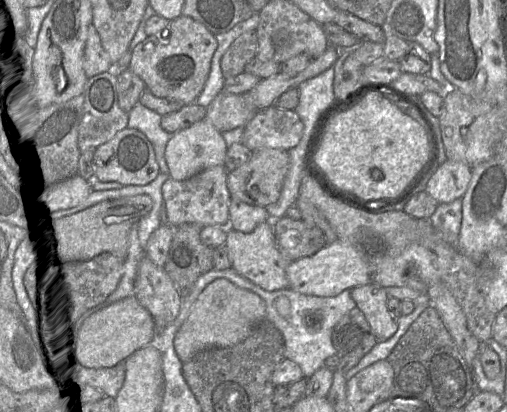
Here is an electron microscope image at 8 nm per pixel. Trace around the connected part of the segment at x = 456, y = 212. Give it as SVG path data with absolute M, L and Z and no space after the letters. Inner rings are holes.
M461 198L450 203L438 203L435 212L428 220L440 233L443 240L456 246L462 220Z

